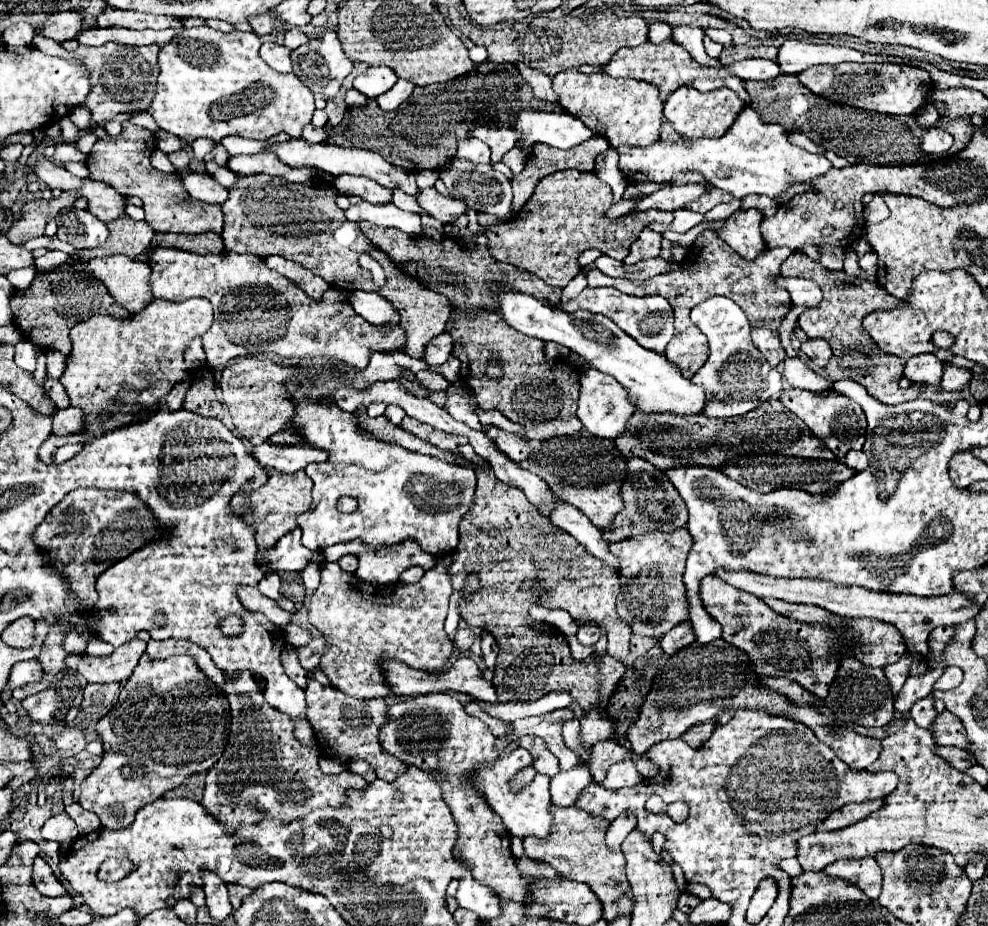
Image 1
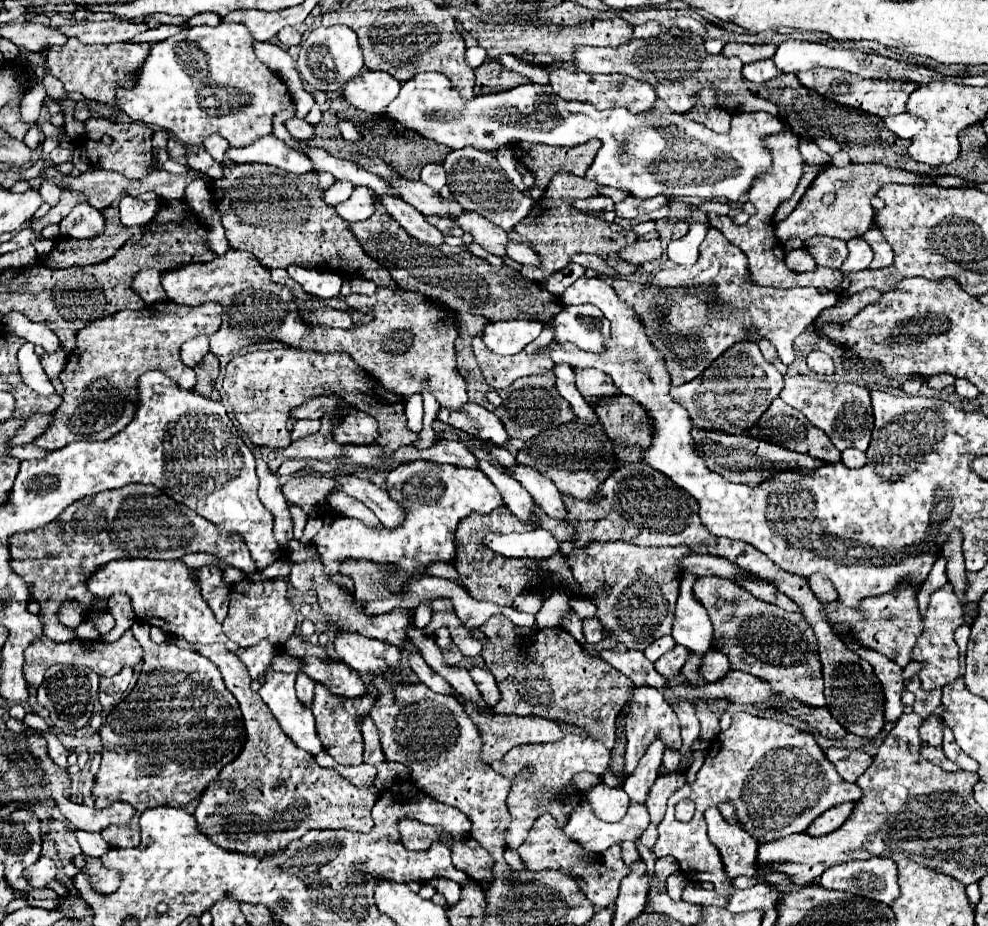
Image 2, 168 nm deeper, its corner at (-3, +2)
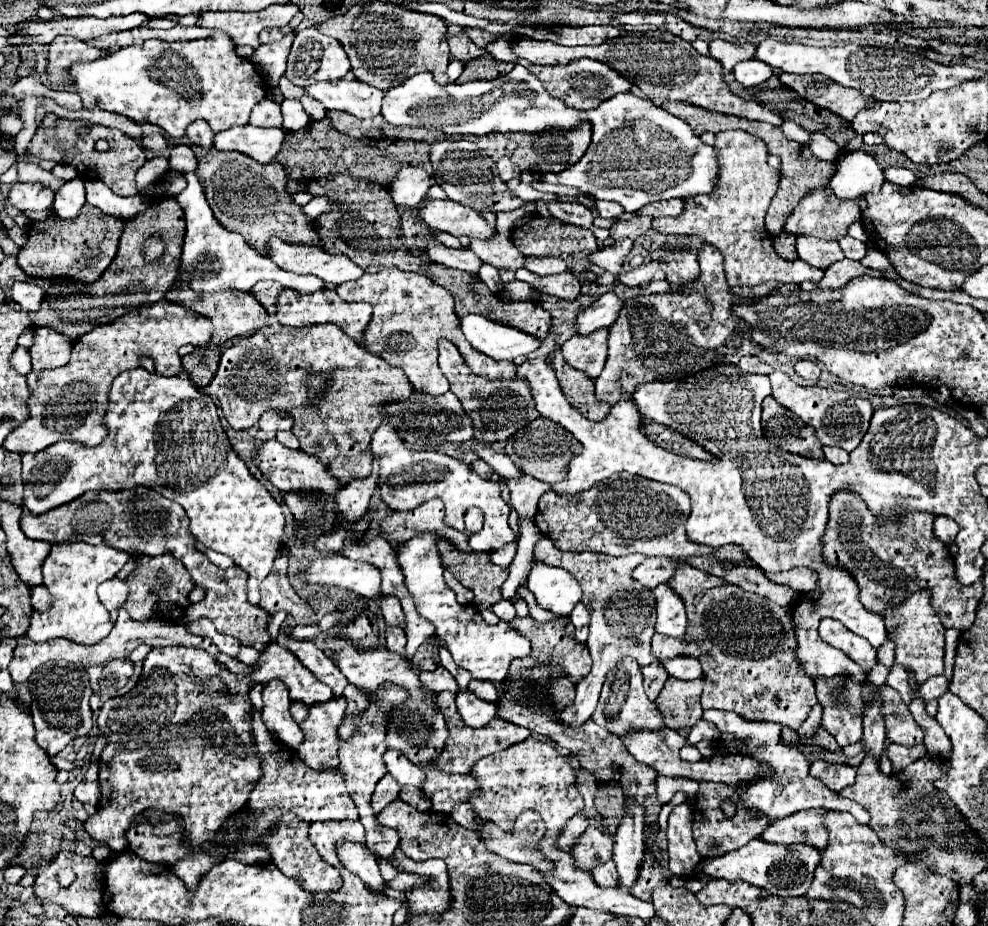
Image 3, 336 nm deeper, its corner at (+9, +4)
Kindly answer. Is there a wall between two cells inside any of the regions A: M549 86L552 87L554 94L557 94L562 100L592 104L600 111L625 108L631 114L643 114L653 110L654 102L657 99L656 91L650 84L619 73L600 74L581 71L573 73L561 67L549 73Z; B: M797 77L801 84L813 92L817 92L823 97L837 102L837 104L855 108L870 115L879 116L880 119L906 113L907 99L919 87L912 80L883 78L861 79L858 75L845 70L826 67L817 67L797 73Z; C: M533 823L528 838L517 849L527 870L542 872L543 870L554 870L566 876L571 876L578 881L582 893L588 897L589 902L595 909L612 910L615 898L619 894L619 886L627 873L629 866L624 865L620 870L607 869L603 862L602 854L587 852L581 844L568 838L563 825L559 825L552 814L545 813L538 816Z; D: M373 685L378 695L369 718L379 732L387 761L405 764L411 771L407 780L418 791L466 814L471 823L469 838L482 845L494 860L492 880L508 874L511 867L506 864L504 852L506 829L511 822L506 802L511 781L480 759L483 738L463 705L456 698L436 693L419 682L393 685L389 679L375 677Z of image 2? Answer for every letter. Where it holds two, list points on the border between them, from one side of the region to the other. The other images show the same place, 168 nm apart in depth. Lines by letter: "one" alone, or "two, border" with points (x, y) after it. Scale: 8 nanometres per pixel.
A: one
B: one
C: one
D: one

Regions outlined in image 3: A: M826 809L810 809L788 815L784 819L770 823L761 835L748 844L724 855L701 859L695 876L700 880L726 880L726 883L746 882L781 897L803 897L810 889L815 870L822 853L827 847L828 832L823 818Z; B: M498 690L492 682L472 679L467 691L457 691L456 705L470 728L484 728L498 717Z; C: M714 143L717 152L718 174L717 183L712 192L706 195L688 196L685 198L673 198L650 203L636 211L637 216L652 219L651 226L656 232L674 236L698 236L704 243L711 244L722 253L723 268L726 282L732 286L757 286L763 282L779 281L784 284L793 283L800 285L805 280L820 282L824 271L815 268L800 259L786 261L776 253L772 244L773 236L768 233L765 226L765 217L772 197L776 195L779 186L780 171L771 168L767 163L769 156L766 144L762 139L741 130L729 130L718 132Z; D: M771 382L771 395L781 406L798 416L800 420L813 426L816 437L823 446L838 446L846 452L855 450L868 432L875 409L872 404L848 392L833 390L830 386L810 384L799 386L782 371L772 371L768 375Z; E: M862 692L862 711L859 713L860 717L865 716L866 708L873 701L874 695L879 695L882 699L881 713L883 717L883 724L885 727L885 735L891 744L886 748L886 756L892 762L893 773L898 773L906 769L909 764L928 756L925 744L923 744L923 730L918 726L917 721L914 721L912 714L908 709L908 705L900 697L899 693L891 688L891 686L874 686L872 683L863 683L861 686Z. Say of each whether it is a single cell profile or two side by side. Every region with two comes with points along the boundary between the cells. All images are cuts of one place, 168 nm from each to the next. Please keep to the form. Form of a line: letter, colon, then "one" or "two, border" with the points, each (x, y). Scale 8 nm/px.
A: two, border (756, 837), (770, 843), (806, 843), (822, 851)
B: two, border (467, 691), (471, 691), (486, 701), (496, 703)
C: two, border (681, 198), (684, 202), (684, 209), (680, 213), (674, 216), (661, 216), (652, 219)
D: one
E: two, border (891, 743), (900, 743), (902, 745), (922, 743)

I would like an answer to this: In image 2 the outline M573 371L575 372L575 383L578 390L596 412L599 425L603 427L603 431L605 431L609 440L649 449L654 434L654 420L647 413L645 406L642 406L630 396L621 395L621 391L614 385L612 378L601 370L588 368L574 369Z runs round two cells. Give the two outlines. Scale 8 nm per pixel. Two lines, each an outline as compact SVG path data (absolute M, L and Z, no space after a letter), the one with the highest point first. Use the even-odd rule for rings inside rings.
M596 368L574 369L576 386L584 396L585 401L592 405L593 402L607 398L617 398L621 391L614 385L608 374Z
M618 395L617 398L593 402L591 408L596 412L599 425L609 440L649 449L654 434L654 420L645 406L634 398Z

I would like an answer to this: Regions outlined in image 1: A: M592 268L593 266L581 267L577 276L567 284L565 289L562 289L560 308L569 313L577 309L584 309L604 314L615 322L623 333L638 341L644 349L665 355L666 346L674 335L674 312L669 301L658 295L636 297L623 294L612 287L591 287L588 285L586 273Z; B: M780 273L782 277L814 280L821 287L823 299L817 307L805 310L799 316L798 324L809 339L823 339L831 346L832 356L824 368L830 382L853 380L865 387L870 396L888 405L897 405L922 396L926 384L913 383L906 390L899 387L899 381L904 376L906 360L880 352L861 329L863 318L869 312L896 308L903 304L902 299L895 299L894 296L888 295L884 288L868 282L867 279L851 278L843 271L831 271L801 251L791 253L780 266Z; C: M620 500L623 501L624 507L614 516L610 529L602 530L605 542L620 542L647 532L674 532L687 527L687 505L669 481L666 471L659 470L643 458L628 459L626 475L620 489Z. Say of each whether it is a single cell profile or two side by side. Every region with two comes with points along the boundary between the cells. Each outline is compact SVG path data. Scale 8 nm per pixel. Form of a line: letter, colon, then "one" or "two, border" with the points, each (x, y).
A: two, border (588, 285), (571, 299), (561, 302)
B: one
C: one

